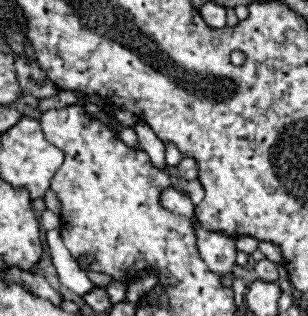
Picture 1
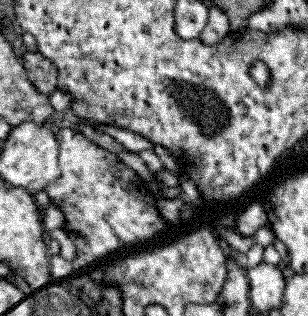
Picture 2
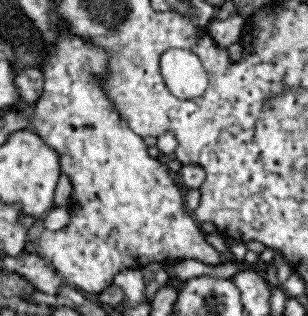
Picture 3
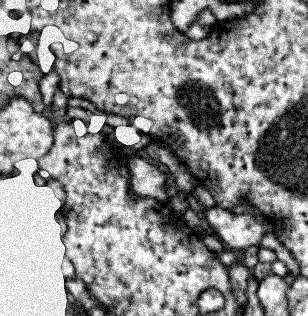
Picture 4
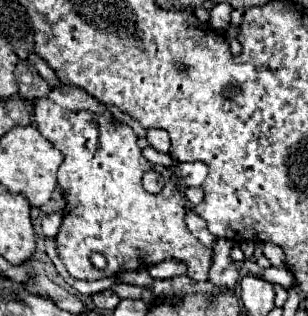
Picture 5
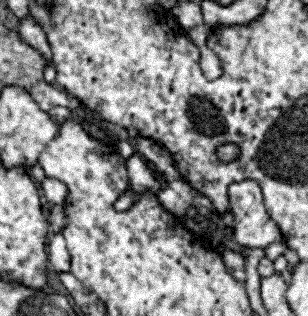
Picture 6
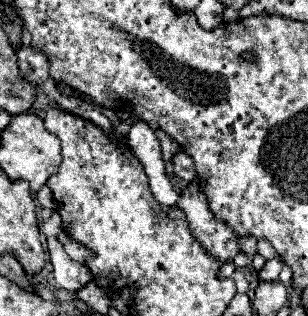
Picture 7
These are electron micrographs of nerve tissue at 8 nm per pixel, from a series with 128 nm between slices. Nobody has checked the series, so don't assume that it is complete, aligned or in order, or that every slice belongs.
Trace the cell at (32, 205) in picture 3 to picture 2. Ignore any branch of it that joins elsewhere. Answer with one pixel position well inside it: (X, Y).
(29, 160)

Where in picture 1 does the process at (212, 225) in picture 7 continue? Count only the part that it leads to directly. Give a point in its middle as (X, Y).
(218, 252)

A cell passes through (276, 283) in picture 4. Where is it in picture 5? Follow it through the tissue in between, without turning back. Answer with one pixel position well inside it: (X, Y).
(258, 296)

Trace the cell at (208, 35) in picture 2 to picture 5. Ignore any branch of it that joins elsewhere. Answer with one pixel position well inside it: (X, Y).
(220, 15)

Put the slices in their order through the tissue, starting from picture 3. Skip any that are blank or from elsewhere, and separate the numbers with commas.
3, 5, 1, 7, 2, 4, 6

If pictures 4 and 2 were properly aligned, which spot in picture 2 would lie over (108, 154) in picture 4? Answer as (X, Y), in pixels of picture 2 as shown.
(116, 174)

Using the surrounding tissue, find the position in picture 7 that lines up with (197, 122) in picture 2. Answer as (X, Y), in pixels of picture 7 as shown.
(190, 104)

